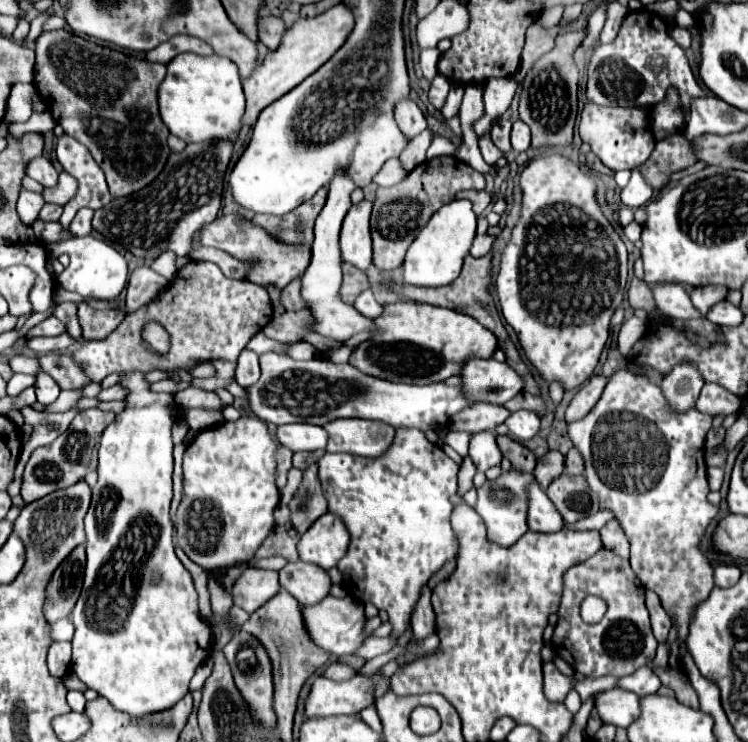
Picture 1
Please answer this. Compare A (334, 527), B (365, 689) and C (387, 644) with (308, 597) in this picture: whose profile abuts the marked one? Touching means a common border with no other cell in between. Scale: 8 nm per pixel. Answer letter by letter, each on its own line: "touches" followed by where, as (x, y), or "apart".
A: touches (313, 563)
B: apart
C: apart

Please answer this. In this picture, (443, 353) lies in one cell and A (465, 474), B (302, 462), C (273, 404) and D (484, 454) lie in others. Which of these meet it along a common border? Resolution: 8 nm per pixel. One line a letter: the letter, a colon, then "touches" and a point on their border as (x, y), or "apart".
A: apart
B: apart
C: touches (391, 380)
D: apart

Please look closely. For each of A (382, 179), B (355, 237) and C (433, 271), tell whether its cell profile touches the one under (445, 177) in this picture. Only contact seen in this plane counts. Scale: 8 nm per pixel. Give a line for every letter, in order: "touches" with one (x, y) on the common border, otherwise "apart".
A: touches (393, 184)
B: touches (370, 231)
C: touches (422, 227)

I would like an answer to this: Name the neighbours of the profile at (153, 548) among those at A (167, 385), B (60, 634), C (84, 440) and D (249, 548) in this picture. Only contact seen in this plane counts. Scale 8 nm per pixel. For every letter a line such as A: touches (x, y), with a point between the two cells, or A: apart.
A: touches (160, 392)
B: touches (73, 628)
C: touches (107, 426)
D: touches (173, 530)

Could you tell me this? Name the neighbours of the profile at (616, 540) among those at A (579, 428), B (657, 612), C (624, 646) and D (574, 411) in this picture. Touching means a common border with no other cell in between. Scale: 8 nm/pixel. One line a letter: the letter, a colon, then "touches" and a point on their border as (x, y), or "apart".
A: touches (624, 534)
B: apart
C: touches (615, 552)
D: apart

